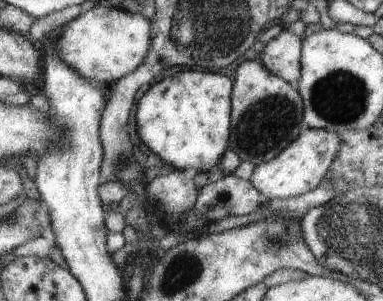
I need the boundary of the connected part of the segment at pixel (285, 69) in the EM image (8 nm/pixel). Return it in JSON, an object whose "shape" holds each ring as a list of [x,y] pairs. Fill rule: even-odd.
{"shape":[[[281,29],[277,36],[265,43],[258,59],[273,74],[285,79],[285,82],[294,84],[300,77],[302,44],[298,36]]]}

